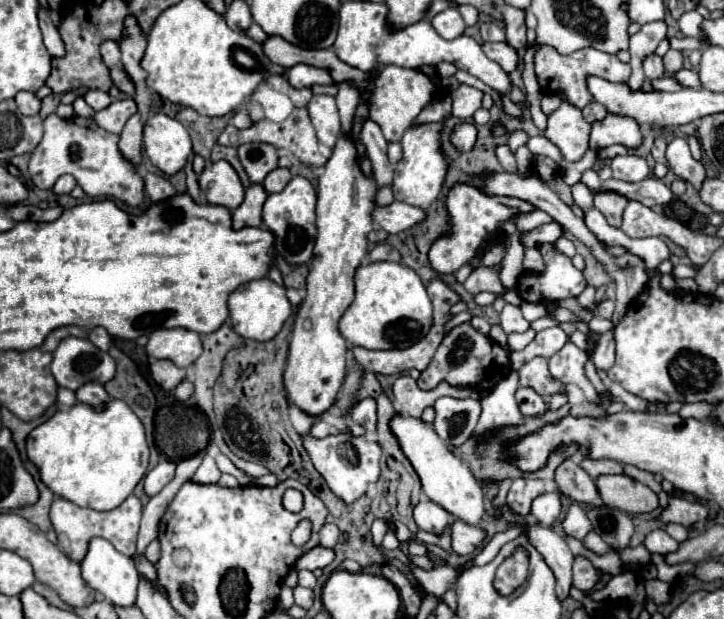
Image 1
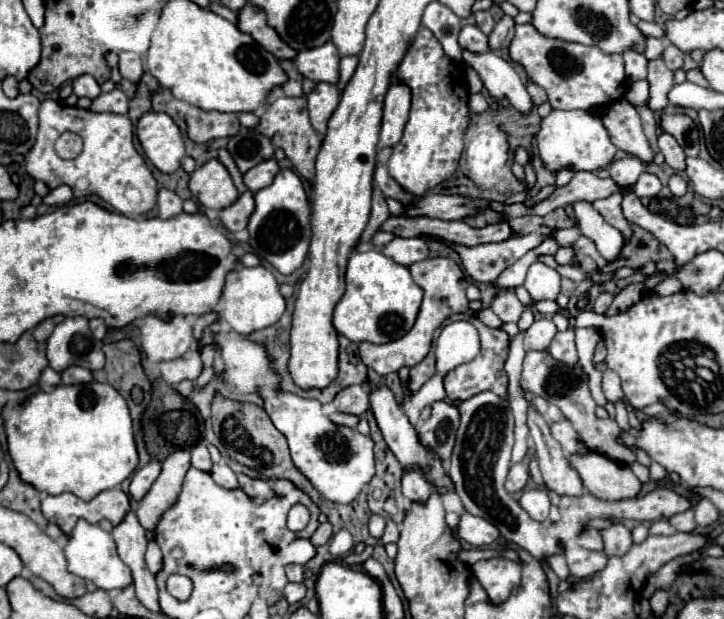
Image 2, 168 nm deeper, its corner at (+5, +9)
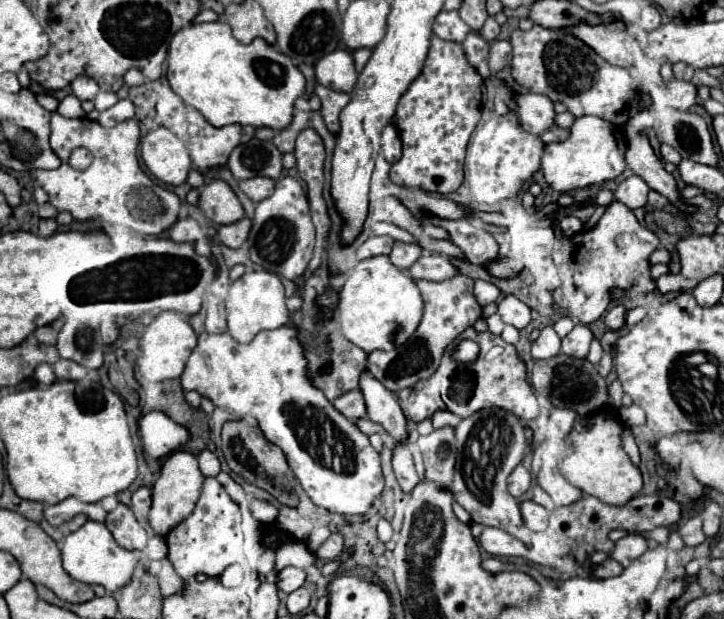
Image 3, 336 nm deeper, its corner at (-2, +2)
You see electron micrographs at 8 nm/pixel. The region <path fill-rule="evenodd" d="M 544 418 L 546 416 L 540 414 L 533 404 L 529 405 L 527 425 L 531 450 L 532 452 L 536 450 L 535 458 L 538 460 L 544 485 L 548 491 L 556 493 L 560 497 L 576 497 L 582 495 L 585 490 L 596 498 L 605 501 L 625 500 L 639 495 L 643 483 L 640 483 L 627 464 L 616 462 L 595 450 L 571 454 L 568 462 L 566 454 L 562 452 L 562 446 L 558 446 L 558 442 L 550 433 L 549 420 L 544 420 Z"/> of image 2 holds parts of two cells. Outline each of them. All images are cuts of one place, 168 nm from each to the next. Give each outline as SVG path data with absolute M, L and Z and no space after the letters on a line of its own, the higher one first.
M533 404L529 405L527 425L532 452L536 450L540 472L546 489L560 497L582 495L584 489L580 476L573 470L562 452L562 446L550 433L549 420L540 414Z
M595 450L571 454L569 462L580 476L583 489L600 500L635 498L642 488L643 483L629 465L616 462Z

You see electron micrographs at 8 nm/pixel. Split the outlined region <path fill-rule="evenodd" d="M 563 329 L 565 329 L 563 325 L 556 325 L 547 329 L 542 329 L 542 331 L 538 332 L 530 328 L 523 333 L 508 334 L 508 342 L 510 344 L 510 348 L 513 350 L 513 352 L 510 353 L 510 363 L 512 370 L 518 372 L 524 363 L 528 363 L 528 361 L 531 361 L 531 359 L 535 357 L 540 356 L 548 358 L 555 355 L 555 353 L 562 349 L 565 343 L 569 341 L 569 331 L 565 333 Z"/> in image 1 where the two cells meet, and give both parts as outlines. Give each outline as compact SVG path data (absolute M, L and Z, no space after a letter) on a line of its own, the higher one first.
M556 325L536 332L535 339L525 346L522 351L510 353L512 370L519 371L524 363L535 357L551 357L569 341L569 331L563 331L563 325Z
M532 328L527 329L527 331L523 333L510 333L508 334L508 342L510 344L510 348L514 352L522 351L525 346L529 345L533 339L535 339L536 331Z

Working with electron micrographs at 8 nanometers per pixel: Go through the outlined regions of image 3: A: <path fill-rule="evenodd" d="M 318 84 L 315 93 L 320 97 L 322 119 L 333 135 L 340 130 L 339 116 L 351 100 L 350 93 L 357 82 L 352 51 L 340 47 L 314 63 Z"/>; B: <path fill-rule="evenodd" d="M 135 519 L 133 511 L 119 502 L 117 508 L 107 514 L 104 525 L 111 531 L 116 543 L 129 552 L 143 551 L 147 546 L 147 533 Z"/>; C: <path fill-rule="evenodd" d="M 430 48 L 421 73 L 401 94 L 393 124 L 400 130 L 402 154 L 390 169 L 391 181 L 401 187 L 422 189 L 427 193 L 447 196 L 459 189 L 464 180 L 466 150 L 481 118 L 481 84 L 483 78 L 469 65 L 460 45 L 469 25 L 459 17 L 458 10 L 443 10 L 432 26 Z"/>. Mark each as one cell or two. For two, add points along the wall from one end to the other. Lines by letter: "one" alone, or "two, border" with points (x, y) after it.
A: two, border (317, 84), (333, 88), (349, 94)
B: one
C: two, border (433, 34), (437, 34), (446, 40), (453, 40), (459, 44)

